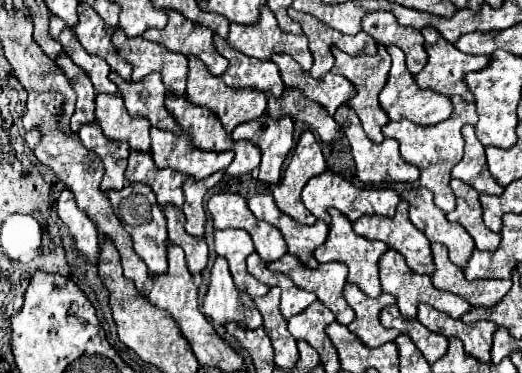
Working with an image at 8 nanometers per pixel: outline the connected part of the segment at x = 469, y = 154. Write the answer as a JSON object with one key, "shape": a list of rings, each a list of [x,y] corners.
{"shape":[[[466,125],[462,129],[462,135],[466,139],[466,147],[464,147],[464,157],[462,161],[452,169],[452,177],[460,179],[464,183],[468,183],[470,187],[474,187],[480,193],[488,193],[488,195],[500,195],[504,191],[504,187],[500,187],[496,183],[496,179],[492,179],[488,165],[486,165],[486,153],[484,153],[484,145],[476,139],[474,135],[474,127]]]}

